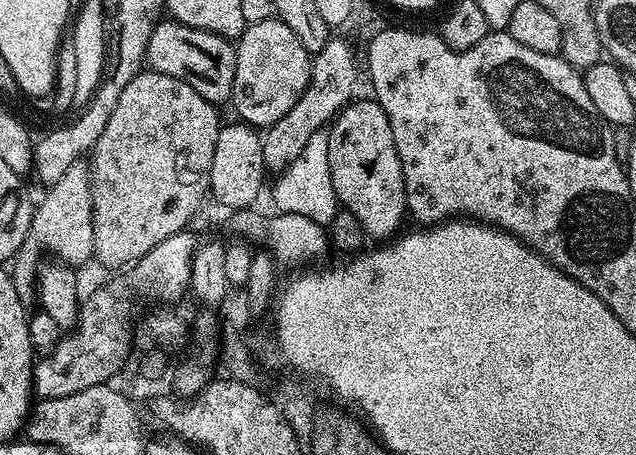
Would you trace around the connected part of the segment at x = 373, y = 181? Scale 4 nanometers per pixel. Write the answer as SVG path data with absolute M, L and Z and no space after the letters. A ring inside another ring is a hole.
M355 99L334 116L328 128L328 170L332 174L332 186L336 190L339 205L356 216L356 222L367 237L375 236L375 241L382 242L393 237L403 227L402 216L407 215L404 174L396 154L392 126L388 126L388 114L384 114L377 100Z

